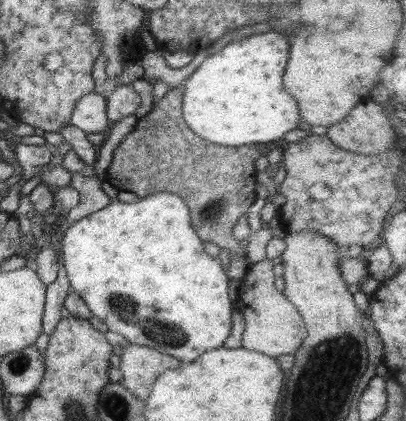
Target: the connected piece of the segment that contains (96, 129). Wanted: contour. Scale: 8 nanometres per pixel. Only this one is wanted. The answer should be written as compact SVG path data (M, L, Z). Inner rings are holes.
M99 90L80 97L71 115L71 124L89 134L103 133L109 128L107 100Z

